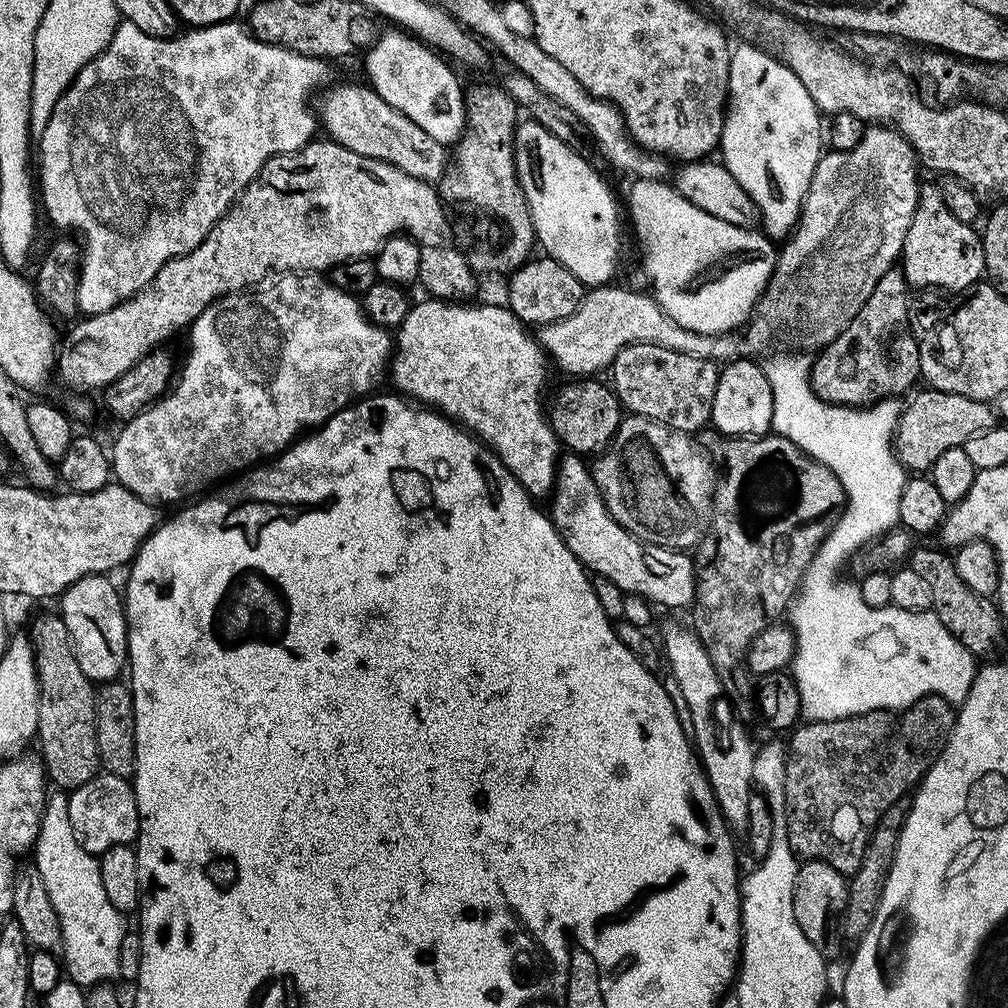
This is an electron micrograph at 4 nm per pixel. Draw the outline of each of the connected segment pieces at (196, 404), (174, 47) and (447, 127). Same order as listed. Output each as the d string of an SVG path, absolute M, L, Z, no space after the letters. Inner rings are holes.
M284 274L273 279L267 286L223 296L215 304L208 304L206 310L202 310L202 314L198 314L198 318L192 321L187 329L186 335L188 335L188 361L185 362L181 372L179 369L178 379L156 403L143 408L139 414L127 421L121 427L124 429L117 434L112 448L110 444L110 459L115 483L130 490L138 498L148 501L153 506L172 504L175 500L185 499L184 501L187 501L189 498L219 485L225 478L235 477L269 458L279 456L305 430L315 429L326 423L334 414L338 414L342 409L348 407L349 404L367 397L375 389L372 387L375 386L380 371L383 368L385 371L394 352L394 340L389 329L379 328L373 320L368 319L361 301L357 297L352 296L349 292L338 290L320 274Z
M232 22L205 24L169 37L154 37L138 30L138 26L133 24L117 24L106 50L102 50L91 62L82 66L72 85L65 90L62 98L58 98L46 126L38 134L38 200L42 205L43 215L45 212L60 230L81 231L86 242L81 251L76 286L77 309L83 315L104 313L120 305L146 287L154 275L158 274L158 270L166 266L167 261L196 249L205 240L209 230L233 207L267 160L298 152L317 135L318 116L308 103L311 102L312 95L327 82L329 61L303 56L278 44L260 41L247 27L235 28L234 25Z
M390 28L390 31L386 33L383 31L377 37L376 43L367 49L367 52L364 66L369 78L367 79L369 87L374 89L384 102L388 102L392 108L404 116L408 116L436 142L445 146L459 142L466 127L466 92L464 88L461 88L459 80L454 77L453 70L442 60L444 58L439 53L417 37L396 28Z

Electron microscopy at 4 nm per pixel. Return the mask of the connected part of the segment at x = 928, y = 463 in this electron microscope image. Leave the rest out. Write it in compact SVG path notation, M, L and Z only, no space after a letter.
M923 391L903 405L894 437L896 456L912 474L927 473L946 450L963 448L966 438L993 427L998 420L991 403L966 398L962 394Z

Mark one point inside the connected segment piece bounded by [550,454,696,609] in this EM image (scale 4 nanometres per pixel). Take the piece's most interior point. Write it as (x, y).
(667, 576)

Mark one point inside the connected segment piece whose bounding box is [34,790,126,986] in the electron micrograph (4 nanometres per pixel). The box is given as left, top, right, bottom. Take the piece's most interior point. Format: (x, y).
(92, 929)

